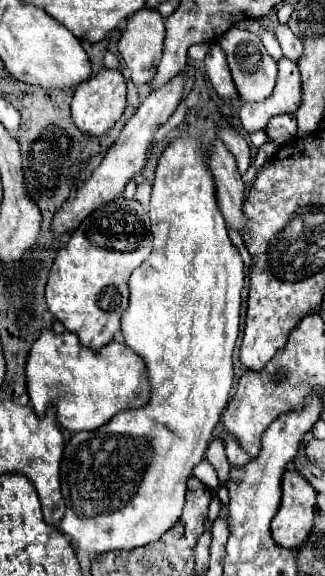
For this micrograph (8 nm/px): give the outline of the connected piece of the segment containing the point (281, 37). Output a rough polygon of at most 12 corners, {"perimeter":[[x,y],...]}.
{"perimeter":[[287,25],[275,29],[283,55],[293,63],[301,59],[303,43]]}

